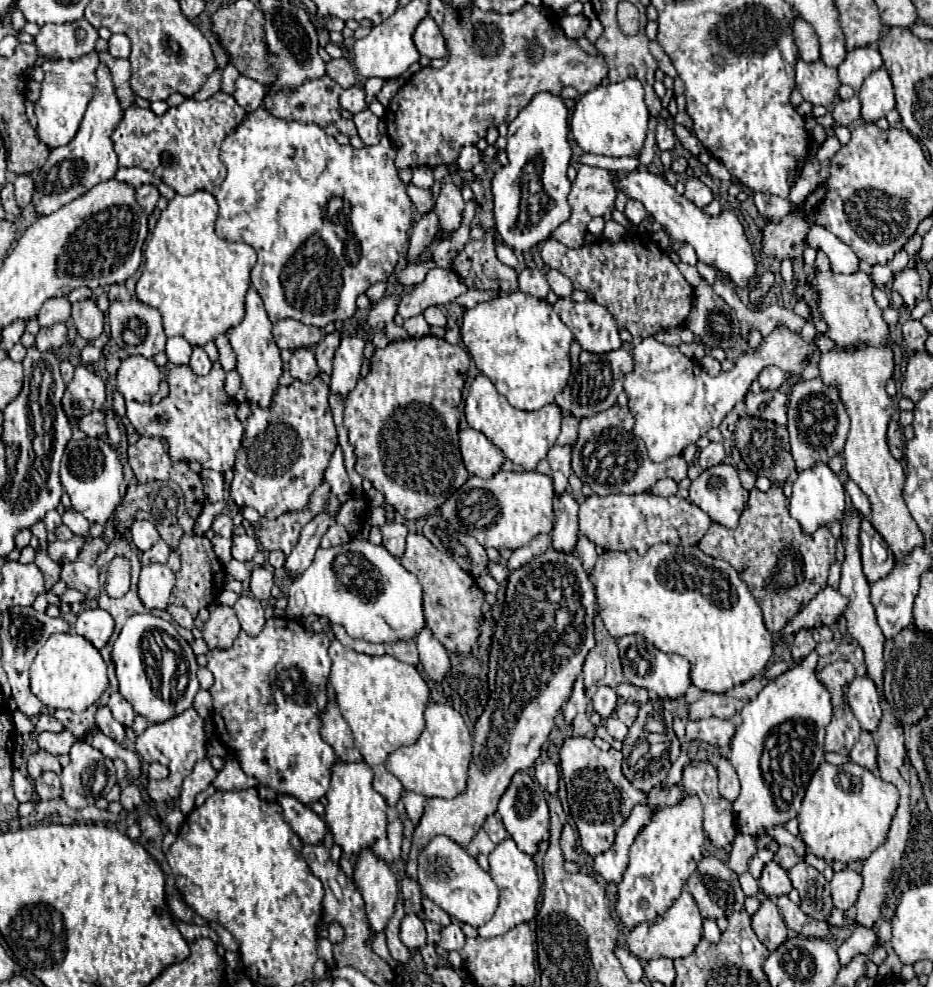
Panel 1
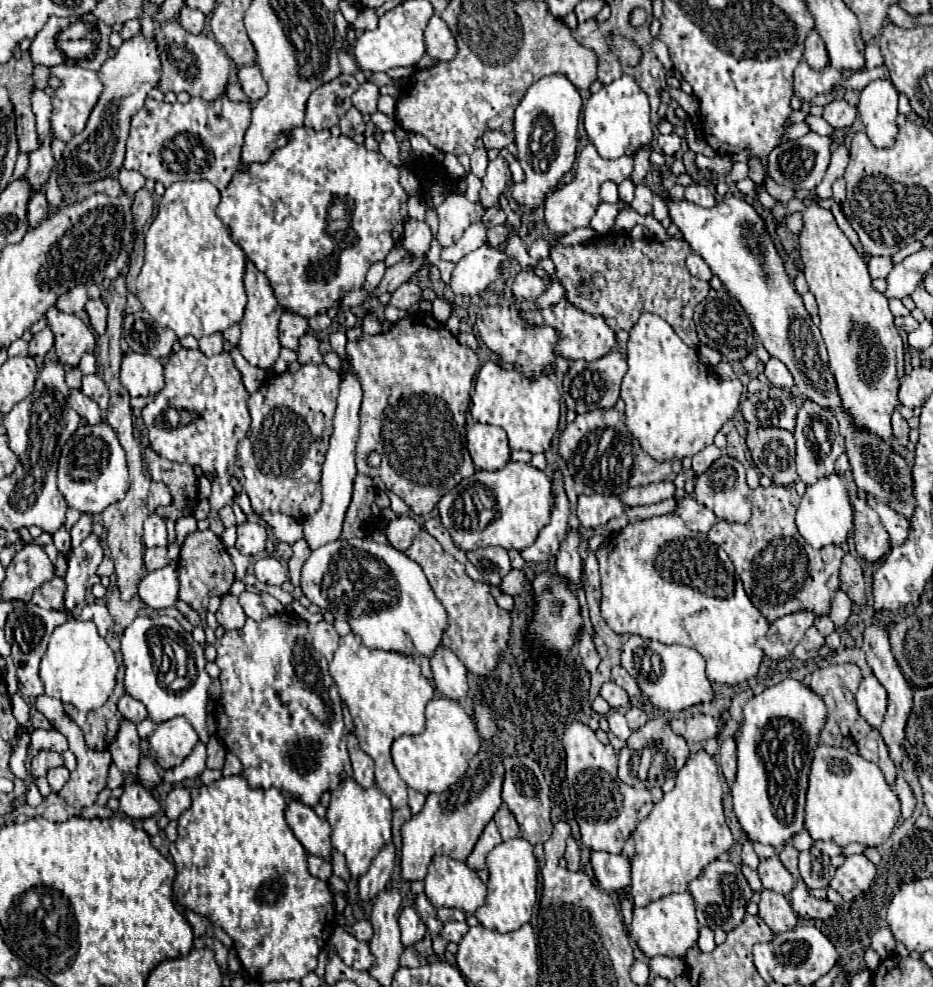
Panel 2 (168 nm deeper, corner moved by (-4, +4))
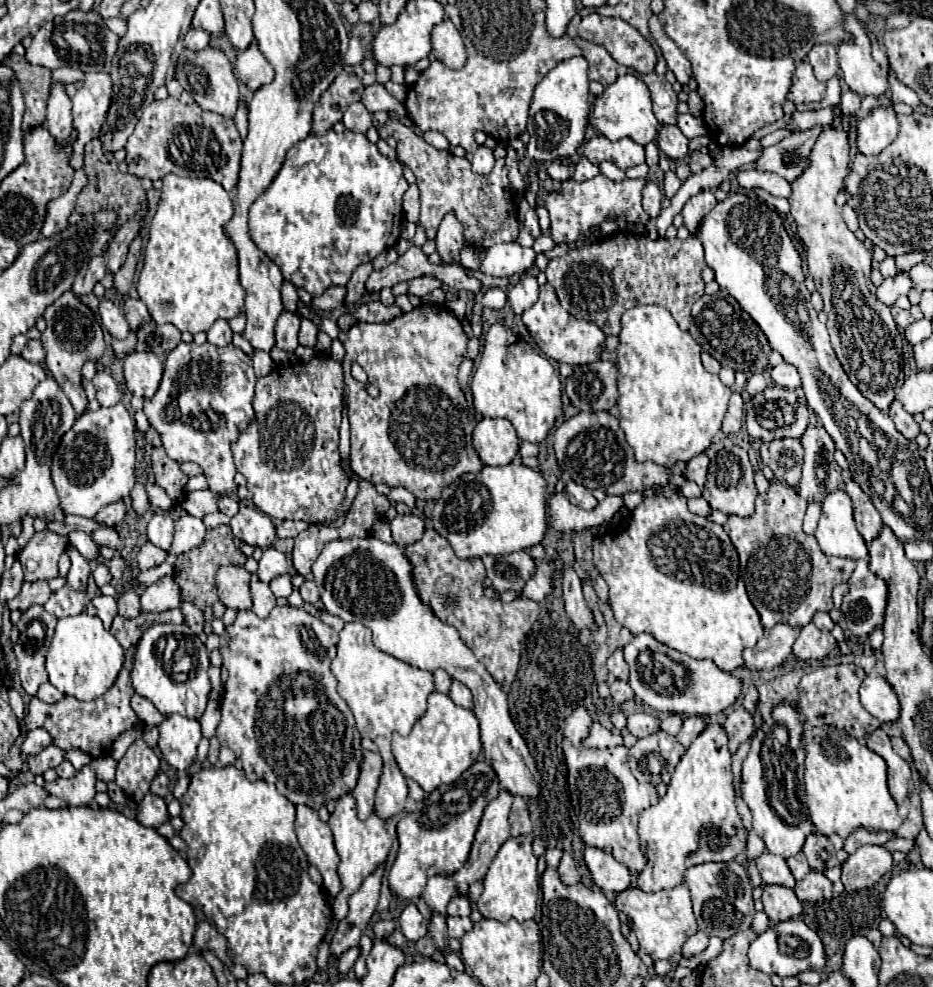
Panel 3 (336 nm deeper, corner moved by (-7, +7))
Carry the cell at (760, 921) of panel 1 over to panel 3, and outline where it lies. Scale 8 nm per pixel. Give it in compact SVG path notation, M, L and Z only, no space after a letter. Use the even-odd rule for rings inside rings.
M764 885L762 903L764 903L764 913L774 923L794 919L802 913L802 903L798 901L796 893L782 885Z

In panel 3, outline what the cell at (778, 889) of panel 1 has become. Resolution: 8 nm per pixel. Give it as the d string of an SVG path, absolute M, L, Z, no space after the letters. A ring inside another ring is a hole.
M768 851L762 853L758 859L756 859L756 865L758 865L758 871L760 871L760 877L766 885L784 885L788 889L794 889L794 877L790 875L790 869L786 865L786 859L784 857L778 857L778 855L770 855Z

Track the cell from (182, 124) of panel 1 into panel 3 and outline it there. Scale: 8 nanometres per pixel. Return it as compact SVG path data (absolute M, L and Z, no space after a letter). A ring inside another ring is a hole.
M168 97L164 101L154 99L136 123L134 133L126 143L128 173L136 177L148 177L152 181L164 179L168 173L180 177L210 177L218 181L226 191L232 191L238 183L242 139L234 125L234 119L204 111L198 103L186 105L180 99Z

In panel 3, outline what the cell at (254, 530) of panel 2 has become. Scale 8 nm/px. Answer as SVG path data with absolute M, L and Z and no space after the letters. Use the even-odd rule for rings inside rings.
M240 505L240 511L232 517L232 533L246 541L252 547L260 547L262 551L268 549L276 541L276 529L270 517L254 507Z

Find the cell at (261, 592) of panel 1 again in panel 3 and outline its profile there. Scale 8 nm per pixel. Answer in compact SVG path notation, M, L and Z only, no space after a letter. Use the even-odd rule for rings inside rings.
M274 547L266 549L262 553L262 559L258 561L258 577L264 581L264 583L270 583L272 579L280 577L280 575L286 575L290 573L290 563L288 563L288 557L280 551L276 551Z

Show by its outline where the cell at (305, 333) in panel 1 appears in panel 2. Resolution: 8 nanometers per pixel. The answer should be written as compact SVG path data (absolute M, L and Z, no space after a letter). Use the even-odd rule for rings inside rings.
M283 312L281 320L279 320L279 342L283 348L289 350L297 350L297 342L299 338L309 330L307 320L299 314L293 312Z

